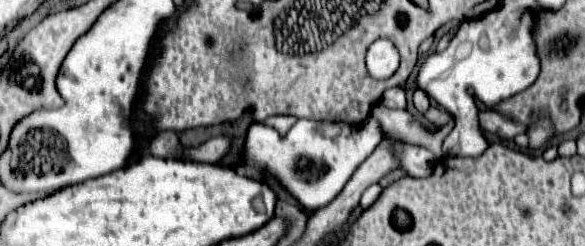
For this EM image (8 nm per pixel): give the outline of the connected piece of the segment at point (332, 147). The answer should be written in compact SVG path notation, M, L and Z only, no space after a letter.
M372 116L358 128L346 126L344 122L332 124L298 120L296 126L286 132L286 136L280 136L272 126L252 122L236 170L260 182L264 182L266 176L278 180L278 184L290 196L294 196L304 210L314 212L338 196L354 170L372 154L380 140L380 124Z

